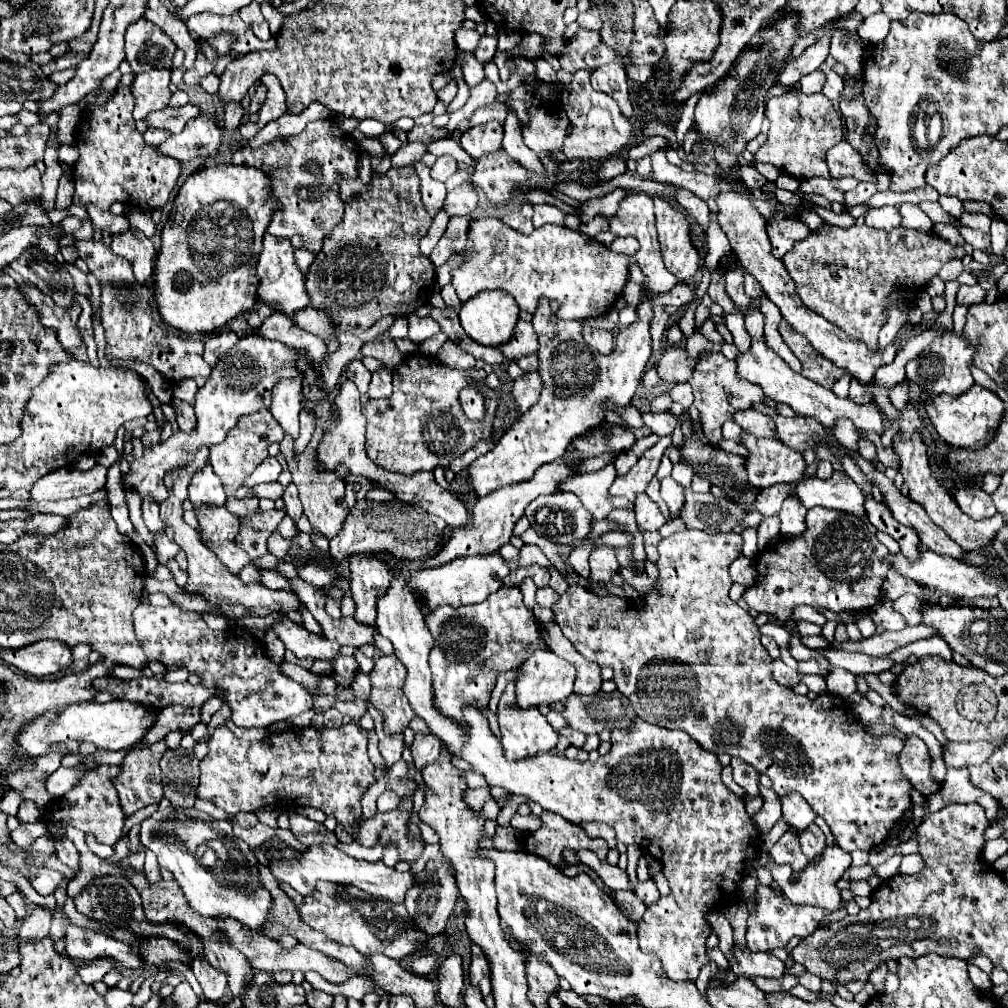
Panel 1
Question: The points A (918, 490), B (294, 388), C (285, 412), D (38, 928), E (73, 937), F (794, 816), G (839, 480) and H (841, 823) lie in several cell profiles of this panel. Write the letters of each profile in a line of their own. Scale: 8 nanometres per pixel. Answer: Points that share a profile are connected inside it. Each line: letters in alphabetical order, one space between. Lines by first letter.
A
B C
D
E
F
G
H

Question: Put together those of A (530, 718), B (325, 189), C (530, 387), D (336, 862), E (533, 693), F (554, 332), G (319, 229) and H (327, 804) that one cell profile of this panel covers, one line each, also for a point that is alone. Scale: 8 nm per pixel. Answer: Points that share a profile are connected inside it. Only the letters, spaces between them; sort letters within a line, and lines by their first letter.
A
B G
C
D
E
F
H

